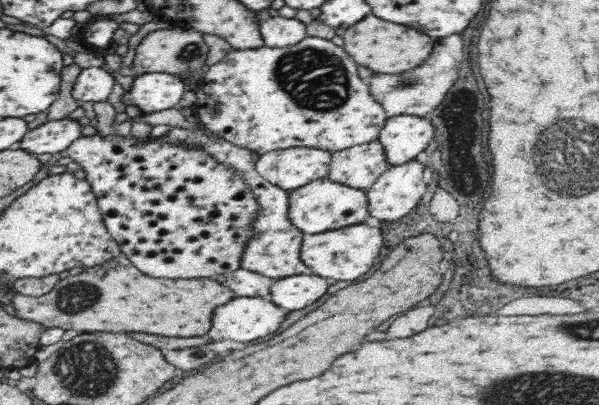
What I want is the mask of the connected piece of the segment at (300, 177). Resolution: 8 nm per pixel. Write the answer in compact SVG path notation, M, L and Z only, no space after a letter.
M302 147L261 154L256 159L255 169L270 184L291 192L310 181L327 177L330 164L330 152Z

